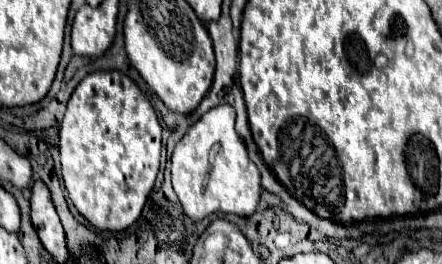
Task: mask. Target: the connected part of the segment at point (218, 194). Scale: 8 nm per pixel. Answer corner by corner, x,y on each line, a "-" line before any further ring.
216,106
208,110
172,152
172,186
184,212
194,220
202,220
216,212
250,216
260,198
260,172
250,162
246,146
236,130
236,113
232,106

